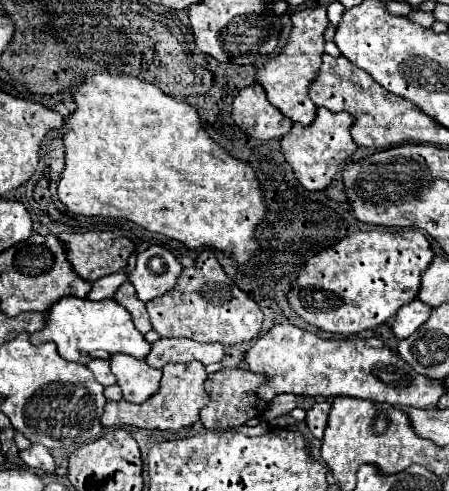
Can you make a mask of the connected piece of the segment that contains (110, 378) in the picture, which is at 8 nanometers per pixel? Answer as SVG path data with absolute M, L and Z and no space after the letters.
M91 360L87 364L87 368L93 372L95 380L101 384L101 386L111 386L111 384L117 384L111 368L109 368L109 360Z

